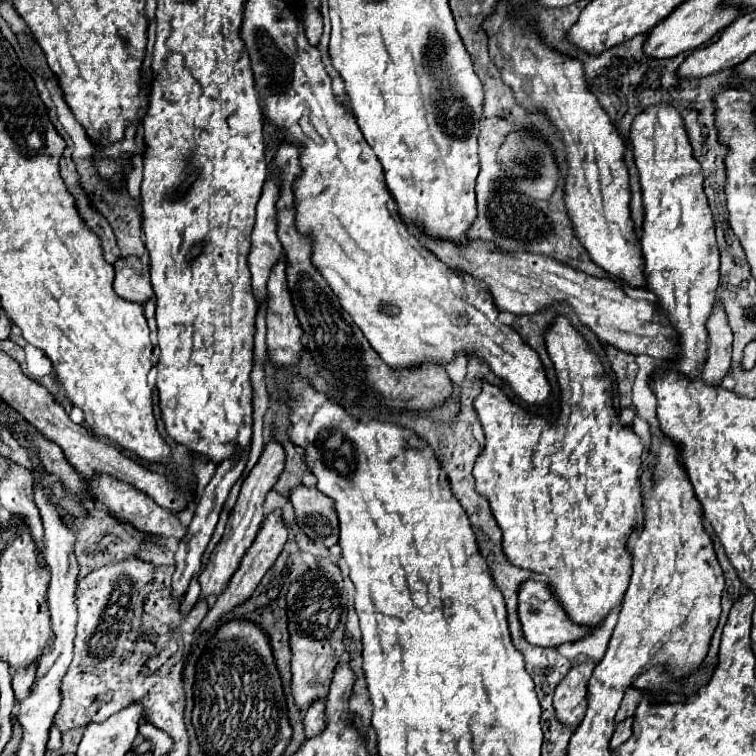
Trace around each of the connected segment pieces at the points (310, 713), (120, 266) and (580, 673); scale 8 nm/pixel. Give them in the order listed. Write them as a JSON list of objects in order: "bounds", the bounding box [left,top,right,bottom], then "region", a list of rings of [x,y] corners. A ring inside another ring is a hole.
[{"bounds":[304,700,324,740],"region":[[[316,700],[312,702],[312,706],[306,710],[304,716],[304,732],[306,732],[306,740],[314,738],[316,734],[320,734],[324,730],[324,700]]]},{"bounds":[114,258,154,304],"region":[[[118,258],[114,264],[114,272],[114,292],[120,298],[142,304],[154,296],[150,286],[150,272],[148,268],[142,270],[140,258]]]},{"bounds":[554,664,594,726],"region":[[[594,664],[574,666],[566,678],[556,686],[554,692],[554,710],[562,724],[578,726],[586,712],[586,684],[592,676]]]}]

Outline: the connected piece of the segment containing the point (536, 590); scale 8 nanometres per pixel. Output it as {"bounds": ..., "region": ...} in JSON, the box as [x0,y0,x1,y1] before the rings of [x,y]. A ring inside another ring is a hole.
{"bounds":[518,580,590,648],"region":[[[526,580],[524,584],[520,584],[518,618],[520,618],[520,624],[522,624],[524,638],[530,644],[546,646],[546,648],[556,648],[562,642],[580,640],[584,634],[590,632],[586,626],[574,626],[574,622],[570,622],[570,618],[564,614],[562,606],[556,604],[556,598],[552,598],[550,588],[544,582],[536,582],[536,580]]]}

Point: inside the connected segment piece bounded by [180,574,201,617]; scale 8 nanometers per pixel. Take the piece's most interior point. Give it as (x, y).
(192, 595)

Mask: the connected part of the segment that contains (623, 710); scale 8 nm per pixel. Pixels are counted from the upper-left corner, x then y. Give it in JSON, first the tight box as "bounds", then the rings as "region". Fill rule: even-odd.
{"bounds":[618,688,644,720],"region":[[[628,688],[626,690],[626,696],[624,696],[624,700],[622,700],[622,706],[620,706],[620,710],[618,710],[618,720],[624,720],[624,718],[628,718],[628,716],[632,716],[634,712],[636,712],[636,708],[638,708],[638,704],[640,704],[640,700],[642,700],[642,696],[644,696],[644,690],[638,690],[638,688]]]}

